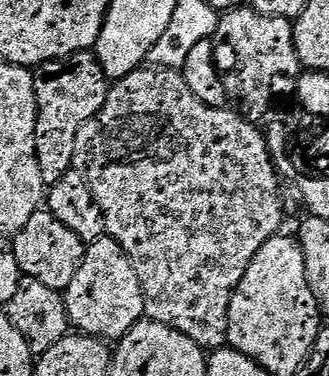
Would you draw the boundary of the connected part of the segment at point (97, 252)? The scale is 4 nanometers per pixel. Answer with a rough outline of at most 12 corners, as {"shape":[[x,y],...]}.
{"shape":[[84,248],[63,293],[80,334],[118,342],[147,300],[126,251]]}

